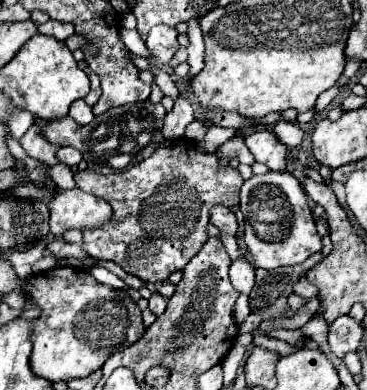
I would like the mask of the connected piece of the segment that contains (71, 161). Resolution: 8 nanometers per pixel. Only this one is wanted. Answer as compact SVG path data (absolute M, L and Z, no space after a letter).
M61 147L61 149L57 151L57 159L59 159L61 163L69 165L69 167L75 167L75 165L79 165L79 161L81 161L81 153L79 153L75 147Z

